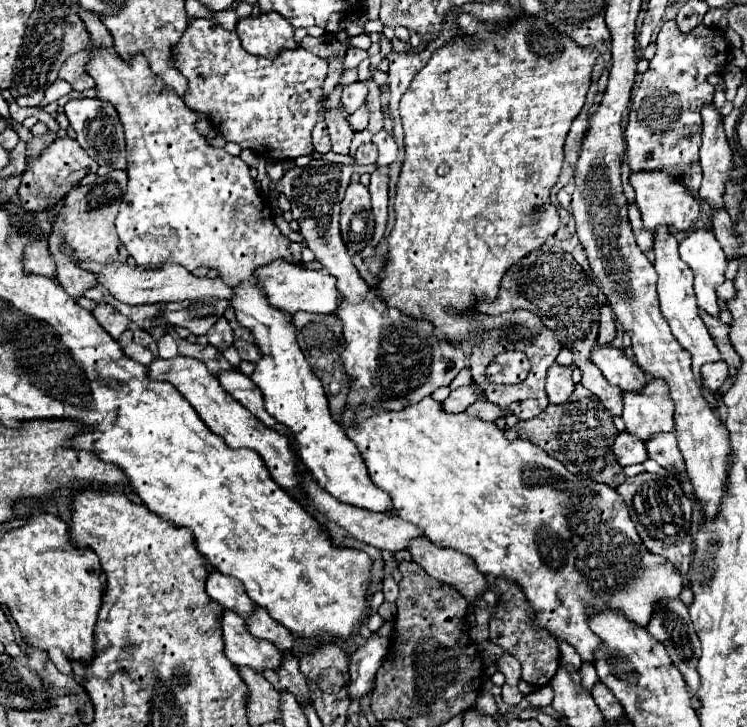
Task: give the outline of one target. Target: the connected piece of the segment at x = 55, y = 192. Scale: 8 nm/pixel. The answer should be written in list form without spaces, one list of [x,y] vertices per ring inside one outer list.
[[[65,136],[65,138],[57,138],[51,146],[47,146],[41,156],[33,162],[29,162],[27,170],[21,176],[21,186],[17,190],[19,196],[19,204],[27,210],[27,212],[43,212],[47,208],[51,208],[53,204],[57,204],[59,200],[65,198],[65,194],[75,188],[79,184],[79,180],[83,176],[87,176],[89,172],[97,172],[97,162],[79,146],[77,140]]]

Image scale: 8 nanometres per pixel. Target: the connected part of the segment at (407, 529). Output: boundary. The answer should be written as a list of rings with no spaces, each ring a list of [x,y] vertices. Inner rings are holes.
[[[303,470],[303,478],[305,478],[305,482],[303,482],[301,486],[303,486],[303,490],[307,490],[307,498],[309,498],[309,502],[311,502],[309,506],[311,506],[315,512],[323,514],[329,522],[339,524],[343,530],[347,530],[347,532],[349,532],[355,540],[359,540],[359,542],[365,542],[365,544],[369,544],[369,546],[375,546],[377,550],[399,552],[399,550],[407,550],[409,544],[411,544],[411,540],[425,536],[423,530],[419,530],[419,526],[415,526],[415,524],[411,524],[411,522],[407,522],[407,520],[401,520],[399,516],[377,514],[377,512],[369,512],[369,510],[365,510],[365,508],[355,508],[355,506],[351,506],[351,504],[339,502],[337,498],[333,498],[331,494],[327,494],[327,492],[311,478],[311,474],[305,472],[305,470]]]

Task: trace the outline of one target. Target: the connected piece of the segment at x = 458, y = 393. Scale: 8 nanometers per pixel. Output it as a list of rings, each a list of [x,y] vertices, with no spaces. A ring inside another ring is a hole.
[[[463,386],[451,392],[451,396],[443,402],[443,408],[447,412],[465,412],[471,404],[477,402],[477,394],[471,386]]]

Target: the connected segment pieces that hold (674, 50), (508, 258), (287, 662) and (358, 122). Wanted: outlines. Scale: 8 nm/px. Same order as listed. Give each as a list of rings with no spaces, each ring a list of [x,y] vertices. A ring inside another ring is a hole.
[[[675,20],[663,24],[657,34],[657,52],[649,62],[649,70],[639,76],[639,84],[633,90],[629,124],[625,130],[627,142],[627,158],[633,172],[637,170],[653,170],[665,172],[669,176],[681,176],[693,162],[699,160],[701,146],[701,108],[713,100],[715,88],[707,82],[709,74],[719,74],[725,70],[729,62],[729,46],[725,44],[723,34],[717,28],[705,28],[699,24],[691,34],[679,32]]]
[[[461,14],[457,18],[459,22],[459,34],[455,40],[439,50],[433,52],[431,60],[425,64],[423,70],[415,74],[411,80],[409,90],[401,98],[401,120],[405,128],[405,158],[397,182],[397,198],[395,198],[395,226],[389,236],[389,254],[387,254],[387,266],[381,274],[379,286],[375,288],[377,294],[385,300],[387,306],[399,308],[401,312],[413,316],[413,318],[425,318],[431,320],[435,326],[435,334],[439,338],[447,338],[453,344],[459,344],[461,340],[469,340],[469,332],[477,328],[477,314],[473,310],[477,300],[495,300],[499,282],[505,276],[507,268],[545,244],[549,236],[553,236],[559,228],[559,212],[551,204],[551,188],[555,186],[561,166],[563,166],[563,144],[565,136],[571,128],[571,122],[581,112],[585,104],[587,90],[591,86],[591,70],[595,66],[595,60],[599,56],[597,50],[583,50],[581,46],[575,46],[571,38],[557,32],[555,28],[547,26],[547,22],[539,18],[517,18],[513,24],[507,26],[491,26],[483,20],[473,18],[471,14]],[[471,36],[477,42],[465,42],[461,38]]]
[[[293,654],[283,656],[283,664],[279,670],[267,670],[263,672],[265,678],[273,684],[273,688],[279,690],[291,690],[299,698],[299,704],[311,702],[311,692],[307,686],[307,680],[299,672],[299,660]]]
[[[363,104],[357,112],[353,112],[349,118],[349,124],[351,124],[351,128],[355,130],[355,132],[361,132],[361,130],[365,130],[367,128],[367,124],[369,124],[369,108],[367,108],[367,104]]]

